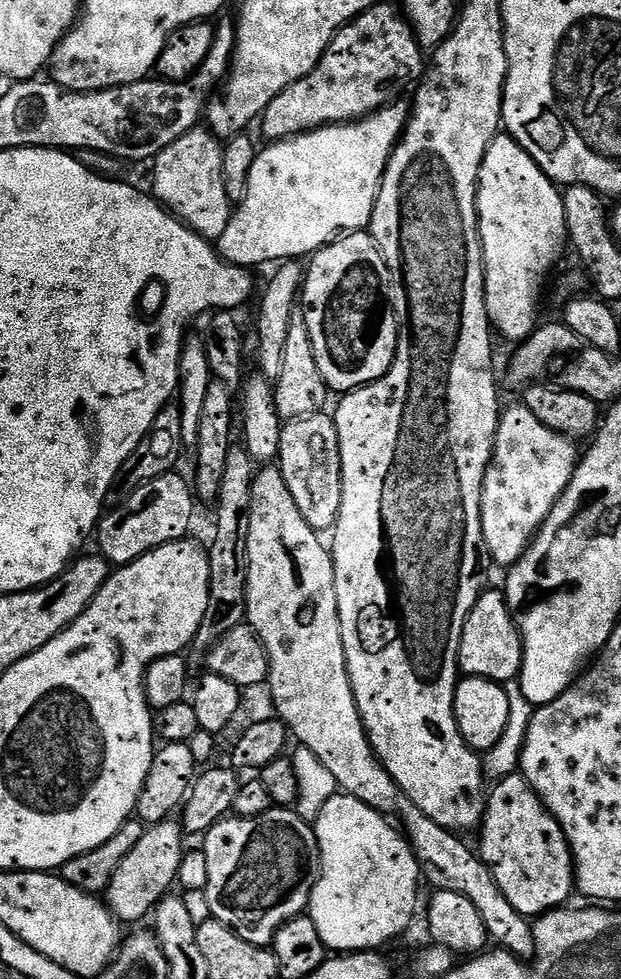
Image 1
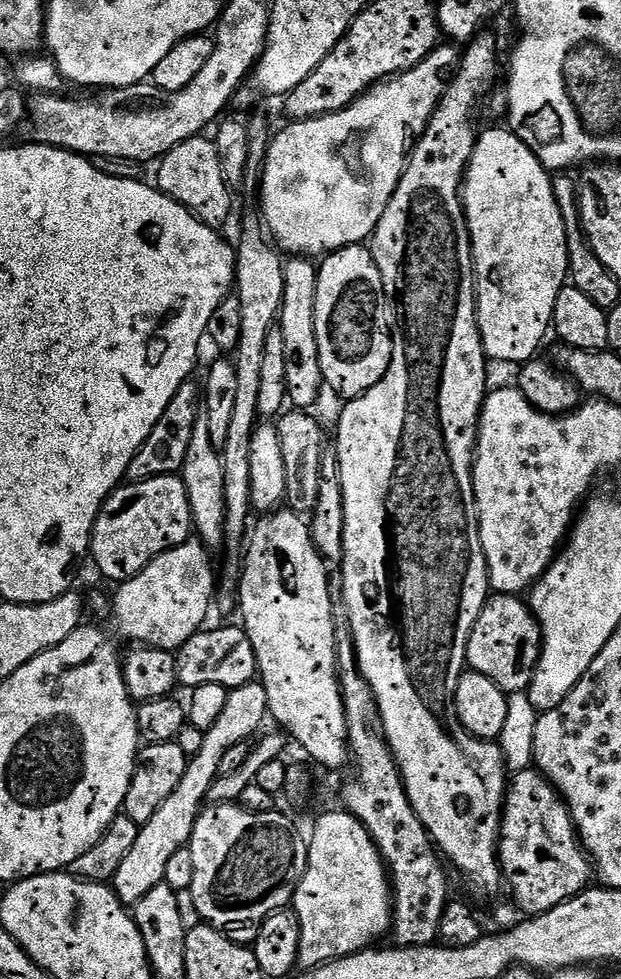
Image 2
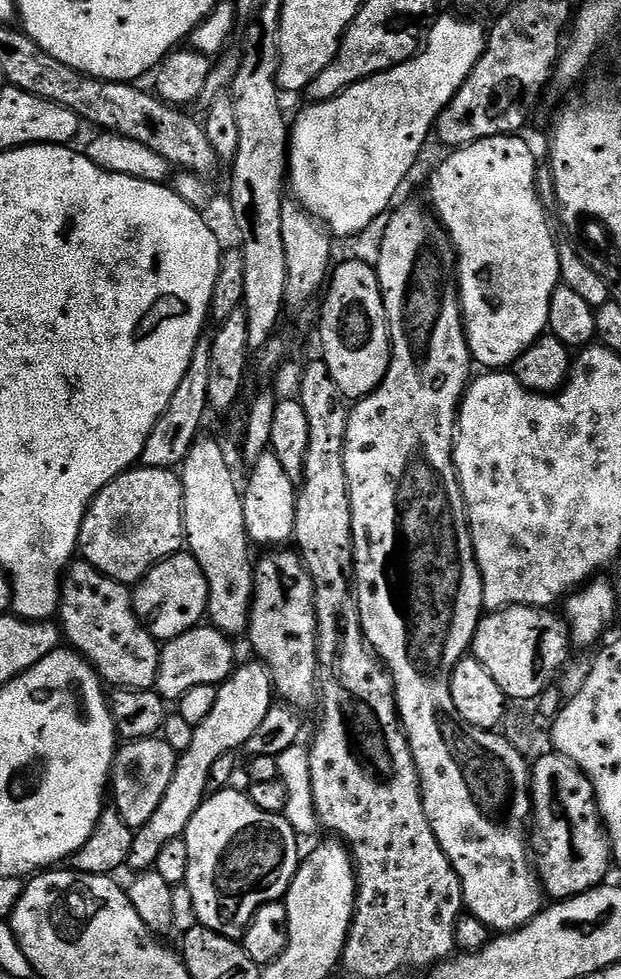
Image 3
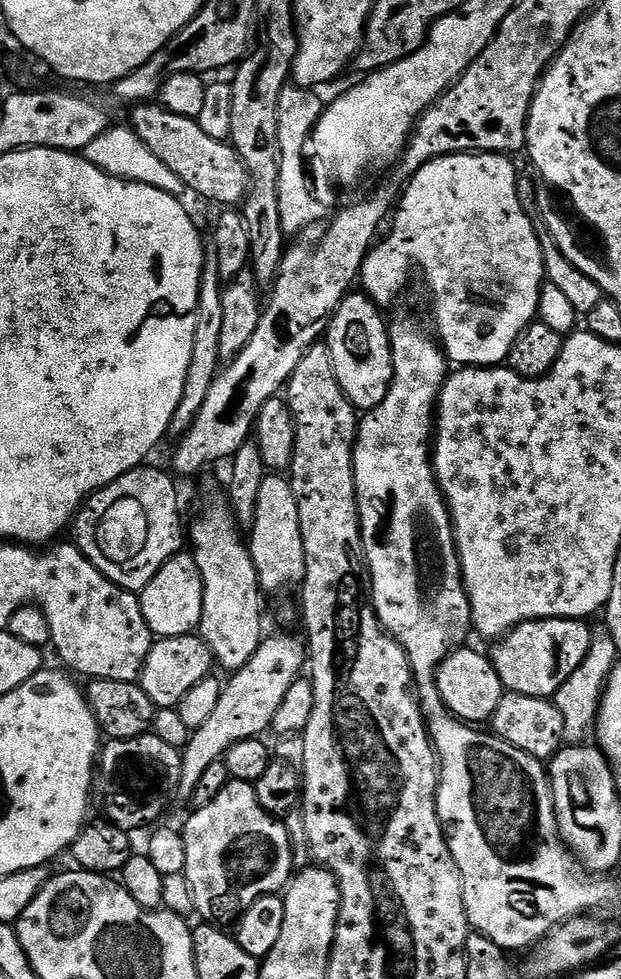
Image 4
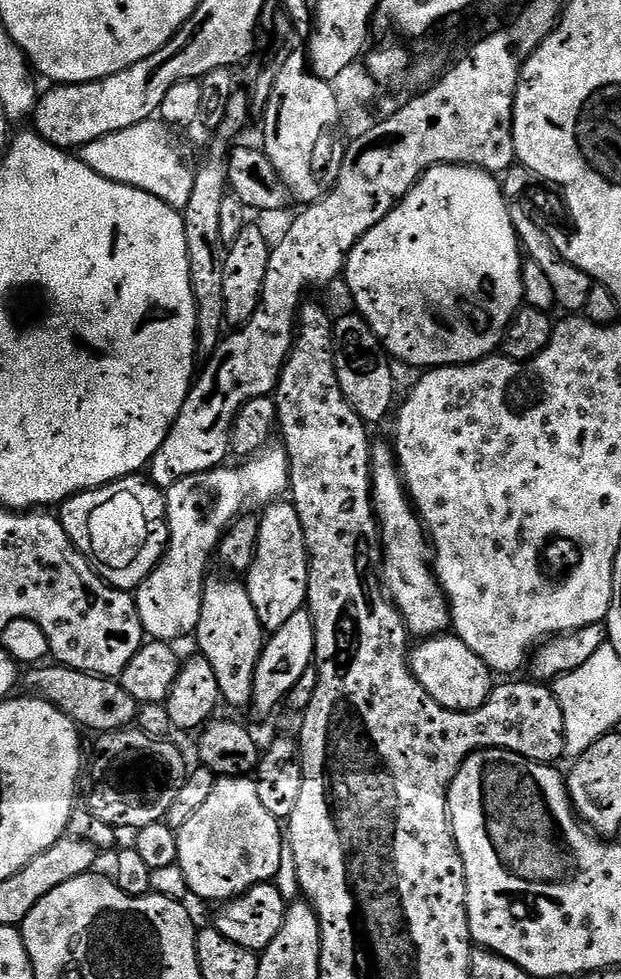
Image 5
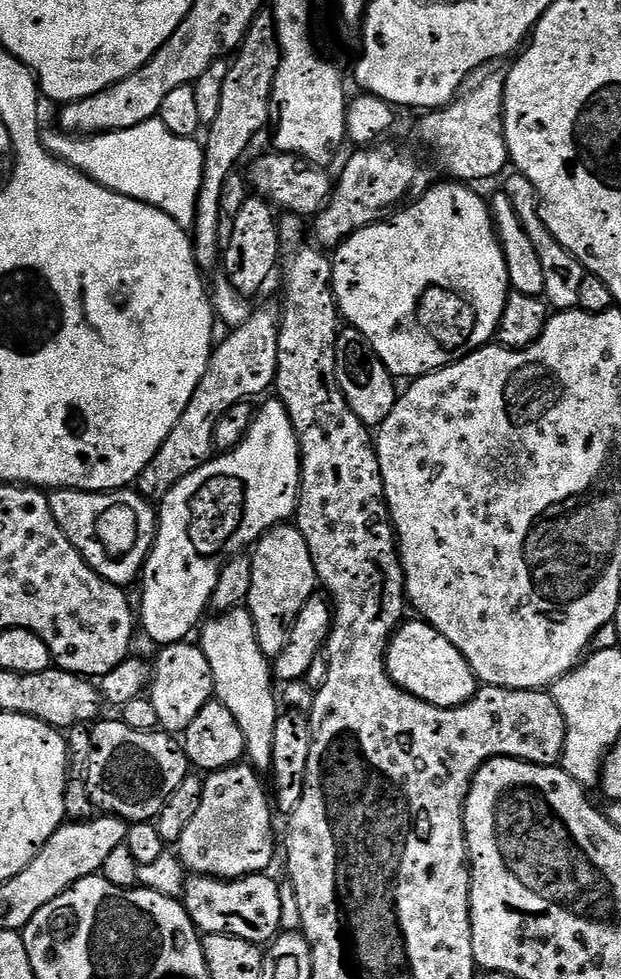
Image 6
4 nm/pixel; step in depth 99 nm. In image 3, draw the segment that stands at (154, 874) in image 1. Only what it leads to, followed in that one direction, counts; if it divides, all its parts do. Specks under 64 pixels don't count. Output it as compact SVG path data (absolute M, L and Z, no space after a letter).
M241 663L231 678L217 687L214 710L206 714L202 723L195 725L190 750L179 753L174 778L170 778L170 786L166 789L158 810L154 810L154 818L150 818L146 826L135 829L134 846L130 846L130 858L127 862L127 867L132 868L133 873L155 869L158 854L162 854L162 846L166 846L166 842L183 837L190 818L194 818L194 814L203 806L209 795L208 779L214 762L218 762L222 754L233 754L243 749L267 712L273 708L272 676L263 663L255 663Z

